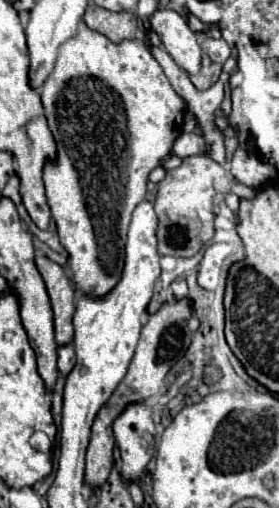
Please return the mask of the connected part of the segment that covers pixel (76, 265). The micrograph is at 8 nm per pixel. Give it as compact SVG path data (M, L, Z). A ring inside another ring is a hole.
M86 23L78 25L78 33L74 37L70 37L68 41L64 41L58 49L58 61L54 67L54 73L46 79L46 83L40 89L40 99L42 99L42 107L48 119L48 127L54 135L56 141L56 157L52 161L46 161L44 165L44 185L46 185L46 197L48 197L48 205L52 211L52 217L56 221L58 227L58 235L60 235L60 243L66 247L68 255L70 255L70 267L74 271L74 285L78 289L82 289L88 295L106 295L118 281L122 275L122 267L124 267L124 243L126 243L126 233L128 233L128 225L130 225L130 217L134 207L144 201L146 195L146 183L148 183L148 175L154 167L162 165L170 153L172 153L172 145L176 141L176 137L182 133L182 123L184 123L184 111L186 111L186 103L184 99L172 89L170 81L166 79L162 67L158 65L158 61L152 57L152 53L148 51L148 47L144 45L142 39L130 39L130 41L122 41L122 43L112 43L110 39L106 39L104 35L100 35L98 31L92 31L86 27Z

